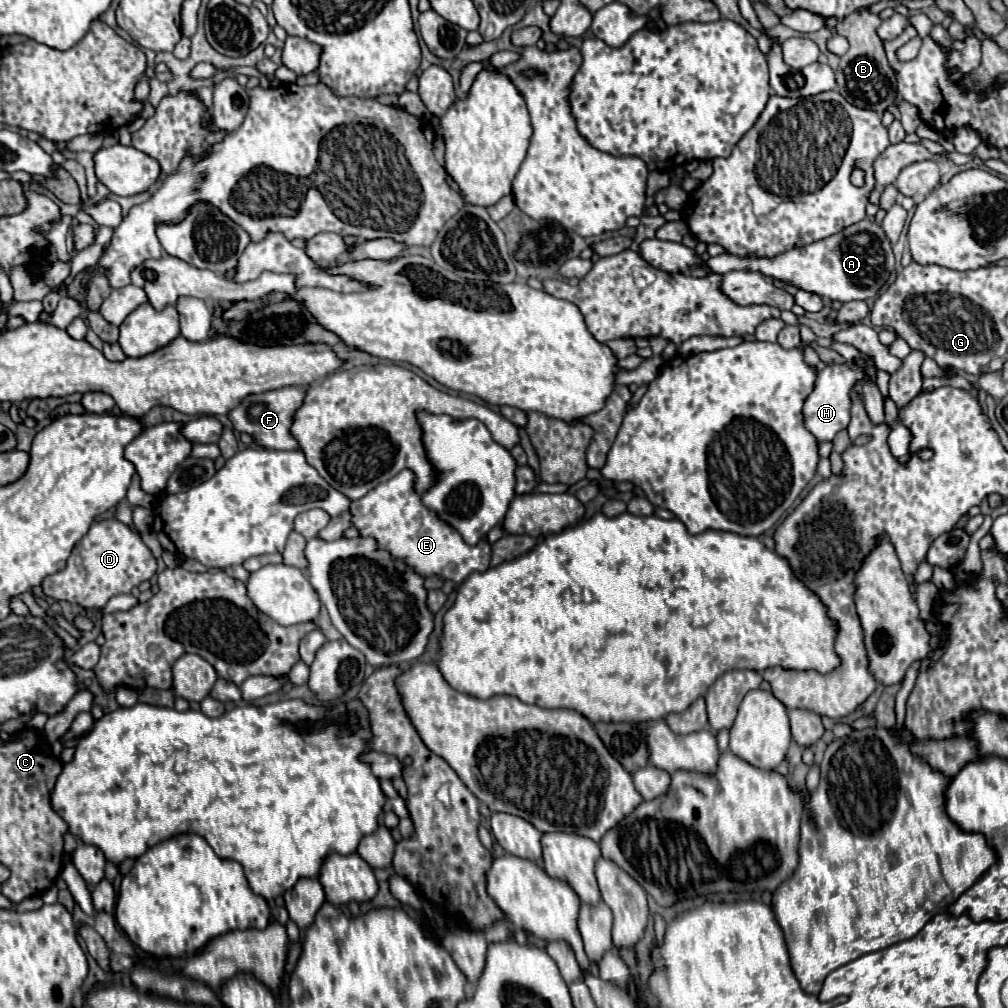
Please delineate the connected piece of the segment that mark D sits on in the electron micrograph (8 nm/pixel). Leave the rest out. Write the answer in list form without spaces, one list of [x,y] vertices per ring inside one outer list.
[[[100,520],[94,522],[88,534],[74,546],[66,568],[44,578],[42,590],[56,602],[66,600],[82,608],[100,610],[112,596],[130,594],[134,586],[146,578],[152,578],[154,572],[156,560],[136,532],[120,520]]]

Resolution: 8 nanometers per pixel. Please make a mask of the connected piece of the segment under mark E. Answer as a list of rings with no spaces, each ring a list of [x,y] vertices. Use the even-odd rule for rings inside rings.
[[[402,470],[398,476],[394,476],[388,482],[378,484],[376,488],[372,488],[372,492],[368,492],[364,498],[352,502],[350,506],[352,510],[352,524],[360,530],[360,536],[372,536],[378,540],[378,546],[388,550],[394,558],[404,558],[410,566],[416,568],[416,572],[420,572],[422,576],[432,576],[432,574],[440,574],[444,580],[452,580],[456,584],[460,584],[464,578],[468,578],[472,572],[484,572],[490,564],[490,554],[488,554],[488,542],[482,540],[476,546],[464,544],[462,536],[450,528],[448,524],[444,524],[434,512],[430,512],[428,508],[422,506],[420,496],[414,490],[414,474],[410,470]]]

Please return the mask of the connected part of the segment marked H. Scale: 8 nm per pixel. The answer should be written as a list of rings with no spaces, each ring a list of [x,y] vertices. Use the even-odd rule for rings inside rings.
[[[848,362],[848,364],[826,364],[824,368],[818,370],[816,388],[808,396],[808,400],[804,402],[806,428],[816,436],[818,442],[834,440],[834,436],[840,430],[848,428],[848,424],[850,424],[850,408],[852,408],[850,394],[856,388],[856,384],[860,384],[864,380],[876,382],[876,366],[872,366],[872,364],[860,366],[856,362]]]

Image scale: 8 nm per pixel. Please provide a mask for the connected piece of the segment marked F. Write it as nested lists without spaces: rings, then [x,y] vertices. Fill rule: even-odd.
[[[278,388],[272,392],[262,392],[256,396],[246,396],[240,406],[236,406],[228,416],[238,432],[246,432],[254,438],[254,442],[262,448],[272,450],[300,450],[296,440],[292,440],[290,426],[292,416],[296,414],[296,408],[304,402],[306,388]]]

